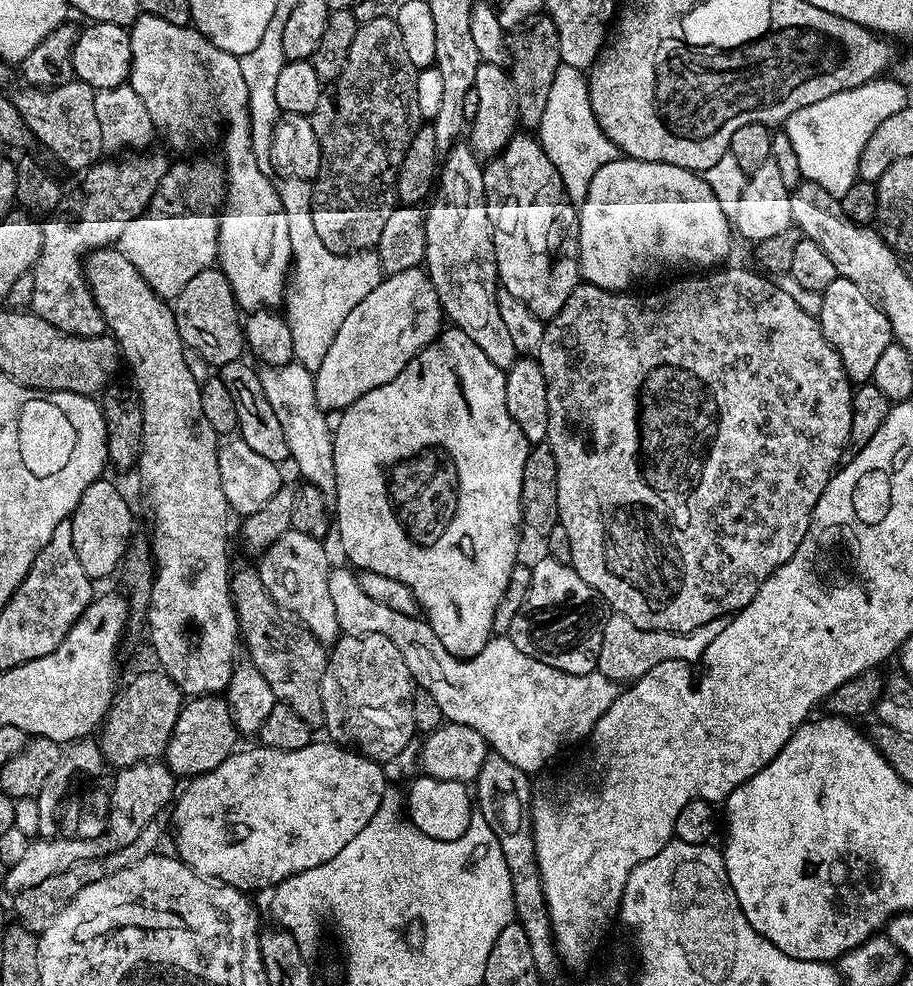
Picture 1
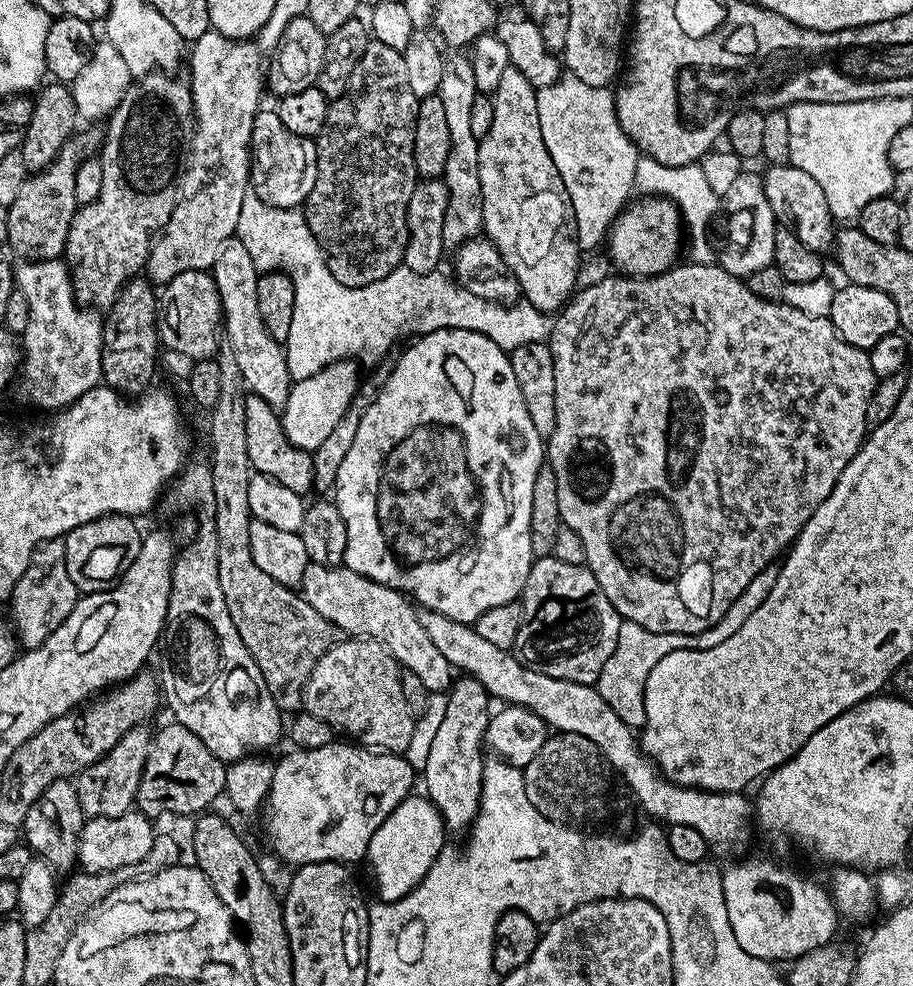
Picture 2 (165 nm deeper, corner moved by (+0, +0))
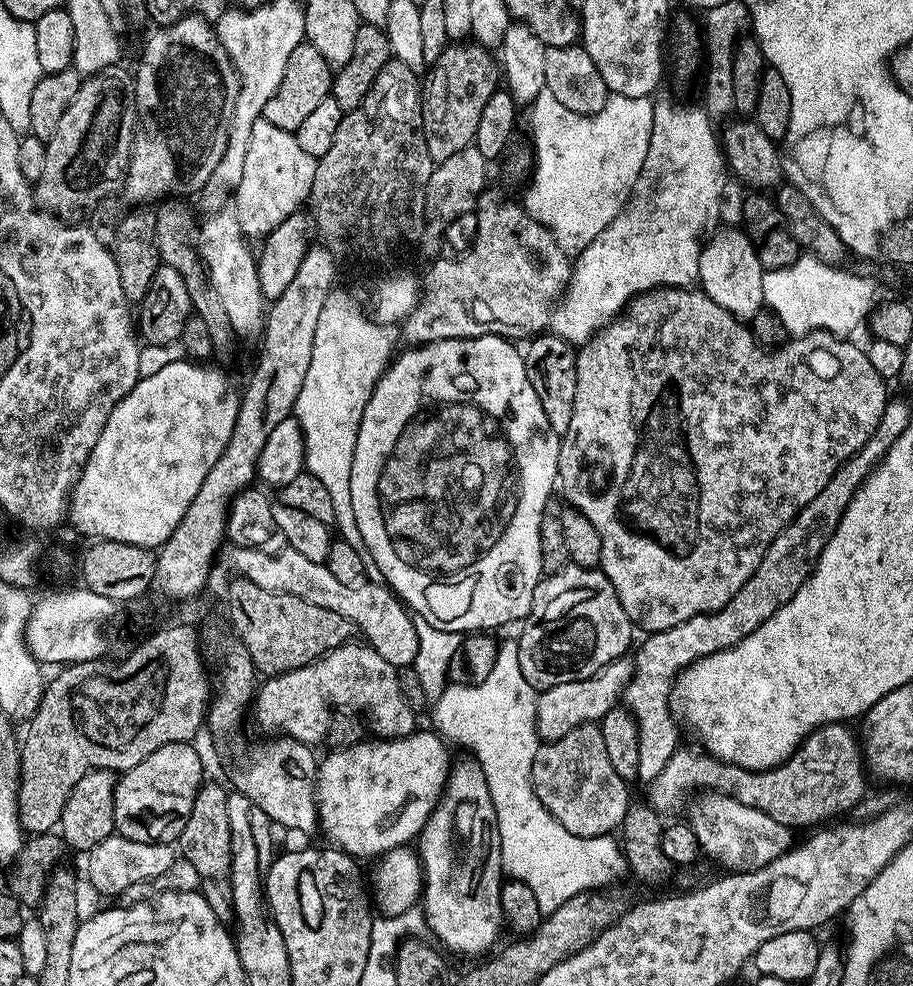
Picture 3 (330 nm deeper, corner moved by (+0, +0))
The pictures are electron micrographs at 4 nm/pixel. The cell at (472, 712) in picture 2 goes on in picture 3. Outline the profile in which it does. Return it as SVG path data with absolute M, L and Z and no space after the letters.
M475 758L460 760L457 764L455 761L449 767L444 793L440 795L440 801L430 814L426 826L420 831L419 844L420 865L424 867L422 911L427 931L429 933L432 931L441 940L439 943L445 949L448 947L450 951L457 952L460 956L487 957L497 947L496 939L500 936L500 928L505 927L500 905L502 865L500 835L494 802L490 798L490 786L486 786L486 774Z

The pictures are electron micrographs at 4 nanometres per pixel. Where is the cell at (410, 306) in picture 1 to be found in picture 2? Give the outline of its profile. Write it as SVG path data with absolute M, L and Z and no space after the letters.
M355 359L335 360L318 374L293 383L282 409L284 433L291 444L310 453L322 446L323 440L334 431L334 425L342 414L346 414L350 402L356 397L356 389L362 379L361 373L356 373L356 368L358 364Z

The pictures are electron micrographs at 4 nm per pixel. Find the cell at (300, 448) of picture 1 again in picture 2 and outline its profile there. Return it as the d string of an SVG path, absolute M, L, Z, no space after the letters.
M239 235L231 236L229 240L222 242L222 250L210 271L220 295L222 332L226 337L226 347L234 350L234 362L238 362L245 389L251 395L265 400L270 407L283 409L288 391L294 383L286 366L288 353L281 341L270 338L262 322L262 314L258 314L260 273L256 272L245 241Z

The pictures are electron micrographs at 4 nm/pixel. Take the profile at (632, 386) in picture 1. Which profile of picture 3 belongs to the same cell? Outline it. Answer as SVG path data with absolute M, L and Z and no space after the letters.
M656 287L633 297L623 315L613 319L611 323L601 328L577 351L574 414L570 414L570 426L566 426L566 434L560 437L560 449L558 450L558 470L556 471L558 492L559 495L561 492L568 499L565 501L571 507L577 508L582 514L586 514L586 518L590 518L594 530L598 530L598 538L602 538L602 558L600 559L599 571L604 572L606 578L610 578L610 582L618 594L618 602L622 602L622 610L626 610L626 614L637 629L645 628L645 633L648 634L665 632L690 618L715 614L719 608L725 608L730 602L730 598L734 598L734 594L738 594L738 590L742 590L742 586L754 574L754 570L760 564L760 559L764 557L766 550L774 542L774 538L791 522L801 508L806 507L810 502L814 502L814 498L818 498L818 494L822 494L822 486L826 486L826 482L830 482L830 478L834 473L854 453L862 450L866 446L868 439L876 433L878 422L882 418L884 408L888 405L890 399L890 393L888 393L889 385L880 377L878 370L874 370L874 366L870 366L870 358L867 351L863 347L859 348L858 345L851 344L848 340L851 339L834 332L821 330L807 332L805 336L792 336L785 339L784 343L779 346L767 348L757 342L751 327L745 321L727 312L726 309L714 302L714 299L708 297L704 291L701 291L699 287Z

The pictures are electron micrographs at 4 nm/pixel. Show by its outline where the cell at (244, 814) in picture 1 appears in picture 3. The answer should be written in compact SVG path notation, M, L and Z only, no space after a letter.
M417 730L400 740L372 738L372 741L369 739L349 748L329 751L329 756L319 761L316 774L316 809L320 815L318 828L332 839L329 841L335 847L353 858L379 858L385 852L411 845L419 837L430 814L436 809L440 795L444 793L450 767L449 745L435 731L427 731Z

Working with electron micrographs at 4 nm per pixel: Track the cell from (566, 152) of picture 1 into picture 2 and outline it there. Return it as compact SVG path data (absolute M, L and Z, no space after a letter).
M564 74L552 85L539 89L537 100L542 142L546 142L546 150L558 166L574 210L576 244L581 253L591 253L591 248L605 243L613 220L629 203L641 153L618 122L611 87L586 86L586 82Z

